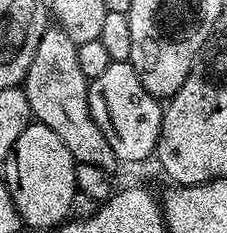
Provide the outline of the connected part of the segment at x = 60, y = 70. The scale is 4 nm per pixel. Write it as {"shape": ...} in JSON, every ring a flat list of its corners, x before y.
{"shape":[[56,24,49,25,42,40,38,40,38,52,34,52,34,60,30,60,30,68,24,77,22,89,30,104,33,119,60,137,62,144,70,148,76,163,94,164,97,168,112,172,115,171,115,166,118,166,118,160,114,156,114,148,110,148,106,136,102,136,102,130,98,128,98,124,94,124,94,116,90,116,90,79,82,76,76,47,63,28]]}

